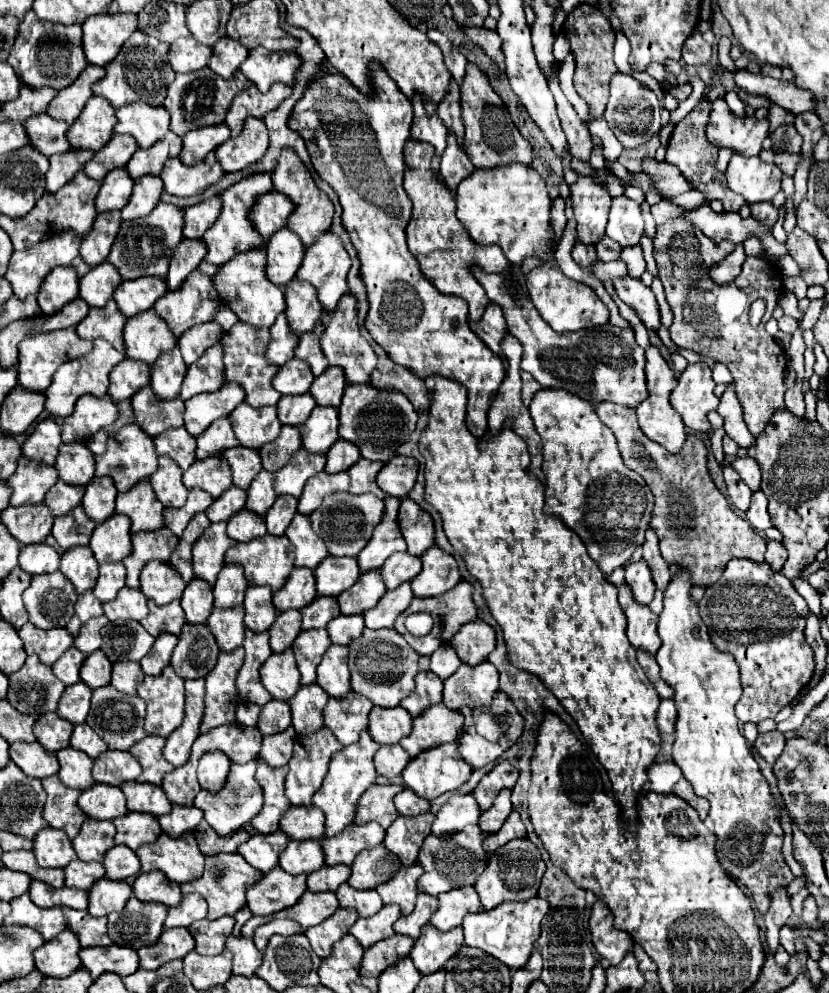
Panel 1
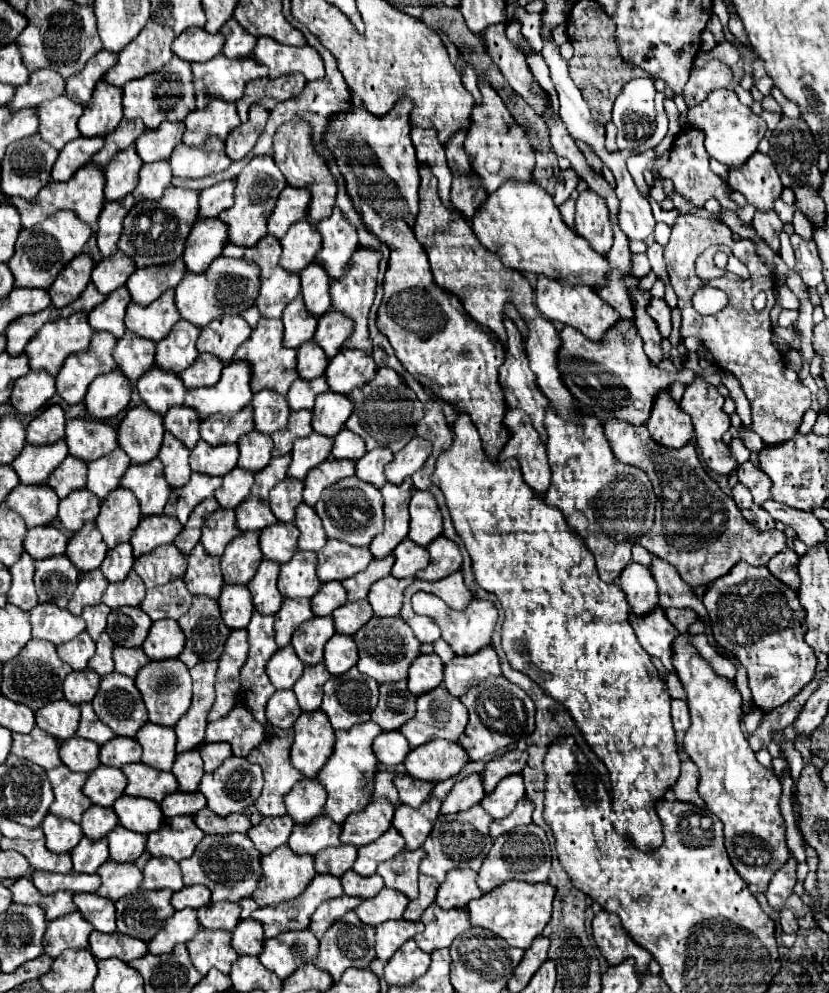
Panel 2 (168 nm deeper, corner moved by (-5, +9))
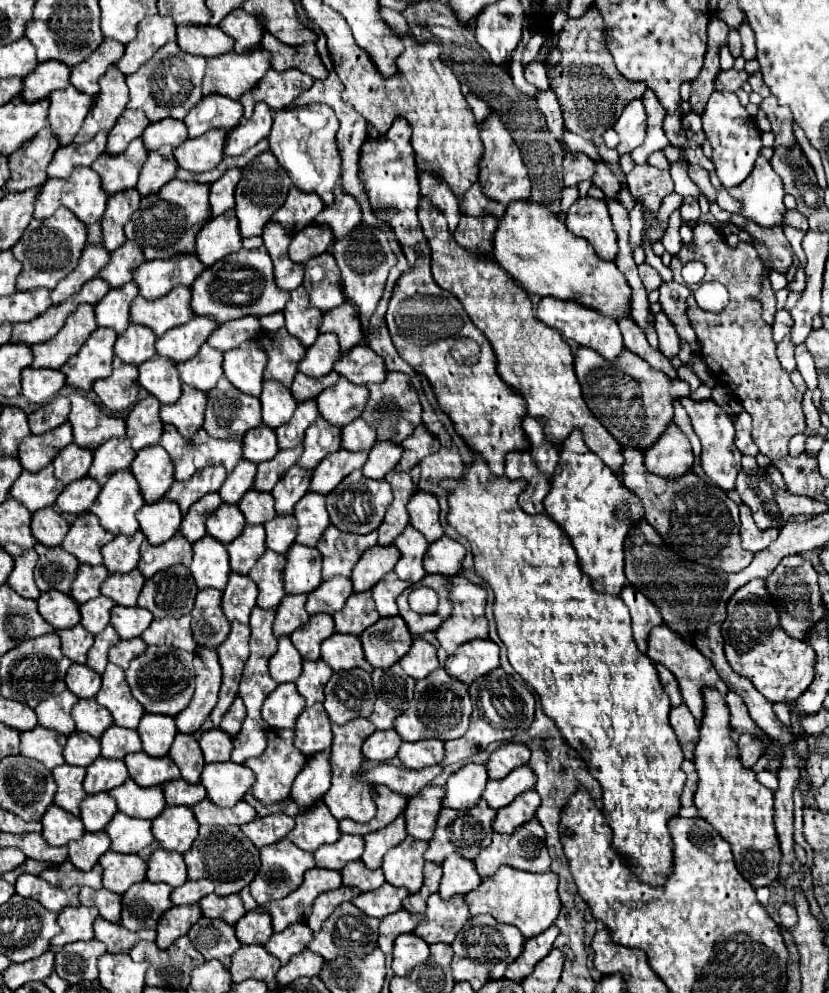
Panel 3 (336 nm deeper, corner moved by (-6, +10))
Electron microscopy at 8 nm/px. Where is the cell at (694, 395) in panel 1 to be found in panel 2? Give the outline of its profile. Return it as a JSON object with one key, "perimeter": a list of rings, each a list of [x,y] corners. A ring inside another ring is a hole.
{"perimeter":[[[697,377],[695,383],[693,383],[693,387],[687,387],[685,389],[685,395],[683,395],[683,399],[681,399],[679,405],[691,417],[691,421],[693,421],[693,427],[695,427],[695,443],[697,443],[697,447],[701,451],[701,457],[703,457],[705,465],[711,471],[715,471],[717,475],[729,477],[737,469],[737,461],[731,455],[729,445],[723,443],[723,435],[731,427],[729,415],[723,413],[723,409],[721,409],[723,407],[723,397],[717,393],[717,389],[713,385],[709,385],[701,377]]]}

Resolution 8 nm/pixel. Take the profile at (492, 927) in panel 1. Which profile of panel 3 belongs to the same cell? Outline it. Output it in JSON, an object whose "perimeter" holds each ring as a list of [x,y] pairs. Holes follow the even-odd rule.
{"perimeter":[[[502,866],[502,870],[498,870],[490,878],[484,878],[482,884],[470,894],[466,894],[464,898],[472,916],[490,914],[500,924],[516,926],[522,932],[522,936],[528,940],[528,938],[538,936],[546,928],[550,928],[554,920],[558,918],[562,906],[560,906],[556,888],[558,888],[558,876],[554,872],[530,874],[530,872],[514,870],[510,866]]]}

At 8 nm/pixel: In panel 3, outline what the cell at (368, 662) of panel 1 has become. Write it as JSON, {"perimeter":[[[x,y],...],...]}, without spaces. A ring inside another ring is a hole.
{"perimeter":[[[400,616],[380,618],[360,634],[360,640],[368,664],[382,670],[394,666],[412,646],[412,634]]]}

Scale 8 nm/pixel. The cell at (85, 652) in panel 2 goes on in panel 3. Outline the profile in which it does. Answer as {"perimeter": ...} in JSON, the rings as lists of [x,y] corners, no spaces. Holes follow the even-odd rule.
{"perimeter":[[[82,624],[70,630],[58,630],[58,636],[62,640],[62,652],[66,654],[66,658],[76,664],[86,664],[86,654],[94,642],[94,636],[86,632]]]}

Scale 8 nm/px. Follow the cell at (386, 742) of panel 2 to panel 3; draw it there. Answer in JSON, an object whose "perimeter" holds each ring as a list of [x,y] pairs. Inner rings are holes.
{"perimeter":[[[376,730],[370,738],[366,738],[362,746],[362,754],[374,762],[392,760],[398,754],[402,738],[396,730]]]}

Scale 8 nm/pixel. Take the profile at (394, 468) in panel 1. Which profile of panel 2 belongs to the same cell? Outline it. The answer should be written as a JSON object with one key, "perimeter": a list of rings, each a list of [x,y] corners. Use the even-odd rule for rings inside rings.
{"perimeter":[[[413,437],[407,443],[407,447],[403,447],[399,453],[395,453],[395,459],[385,469],[387,481],[399,485],[405,477],[419,471],[429,455],[431,455],[431,441],[421,439],[421,437]]]}

